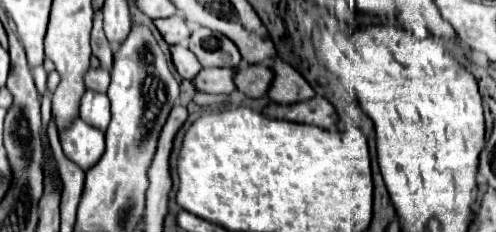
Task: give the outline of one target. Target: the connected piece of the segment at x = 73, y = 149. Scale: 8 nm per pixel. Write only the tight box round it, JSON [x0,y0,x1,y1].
[60,118,104,172]

